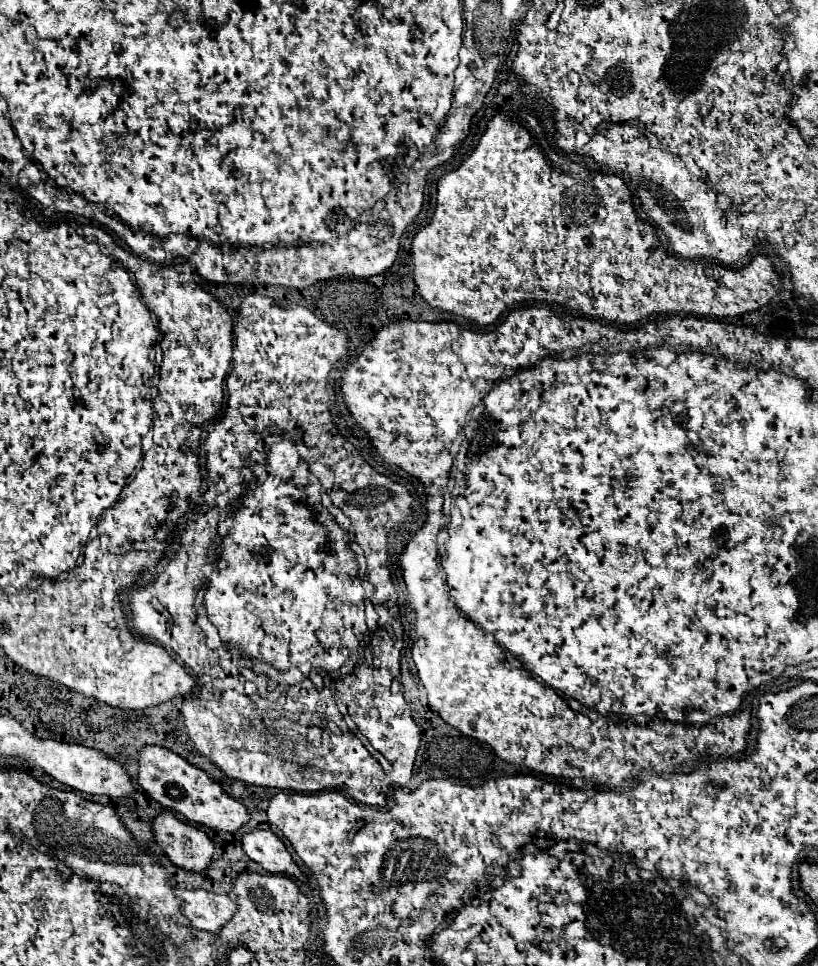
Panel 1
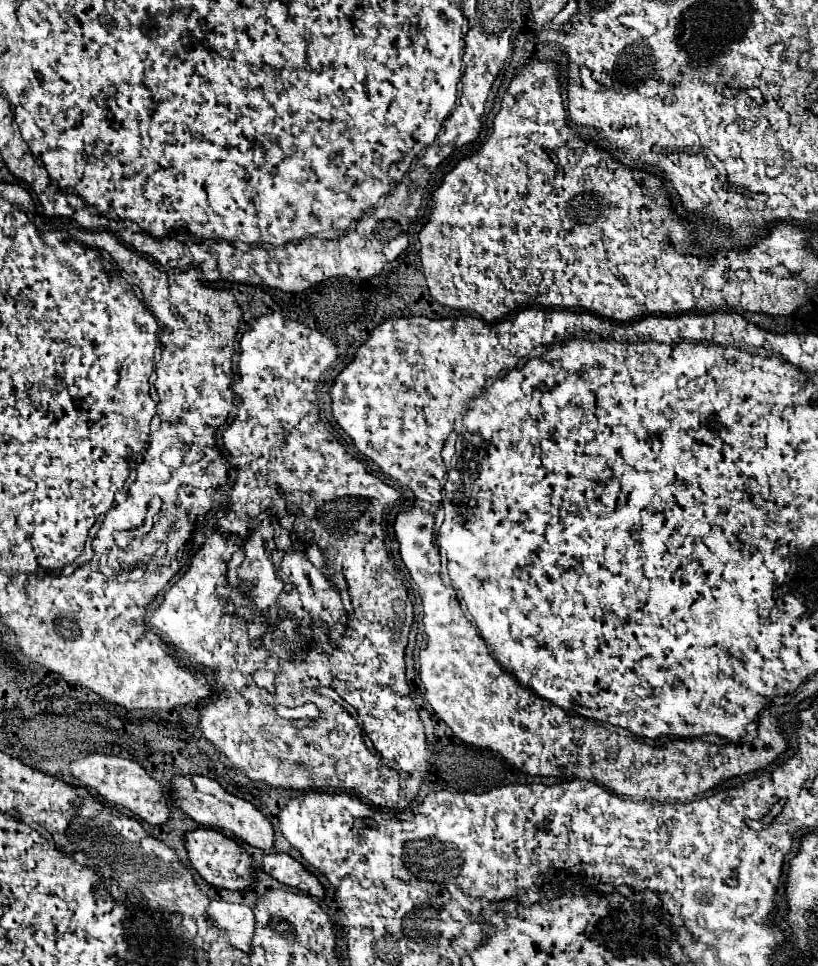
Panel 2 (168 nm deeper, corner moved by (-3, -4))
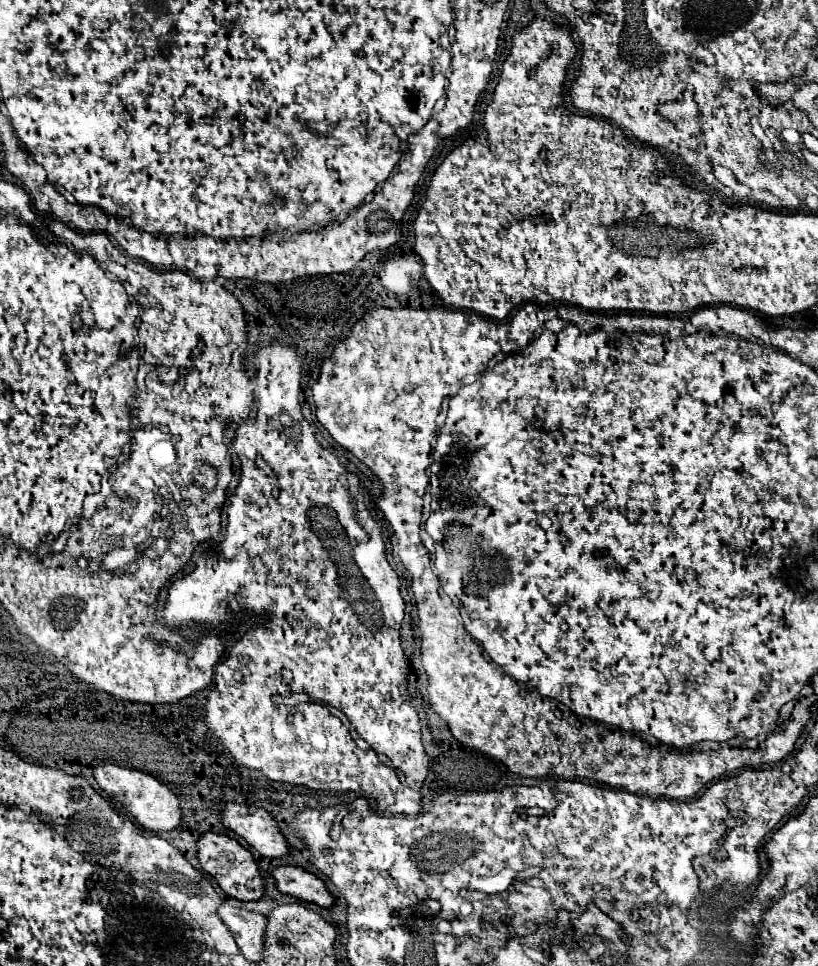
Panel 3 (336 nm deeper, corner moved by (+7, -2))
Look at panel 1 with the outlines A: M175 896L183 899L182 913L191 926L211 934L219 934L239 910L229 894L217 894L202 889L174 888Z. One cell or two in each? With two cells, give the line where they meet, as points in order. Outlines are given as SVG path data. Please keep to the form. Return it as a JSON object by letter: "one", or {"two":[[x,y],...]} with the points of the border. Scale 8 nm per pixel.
{"A":"one"}

